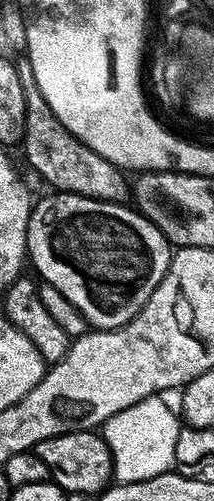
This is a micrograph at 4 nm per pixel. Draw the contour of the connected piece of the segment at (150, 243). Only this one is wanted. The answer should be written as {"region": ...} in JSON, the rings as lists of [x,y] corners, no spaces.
{"region":[[[54,191],[49,195],[51,197],[43,201],[33,202],[28,219],[26,256],[29,264],[34,264],[33,272],[45,284],[56,287],[60,295],[76,303],[78,310],[95,330],[122,328],[142,310],[152,291],[156,291],[160,279],[164,279],[172,258],[170,242],[147,217],[129,204],[97,201],[75,193]]]}

